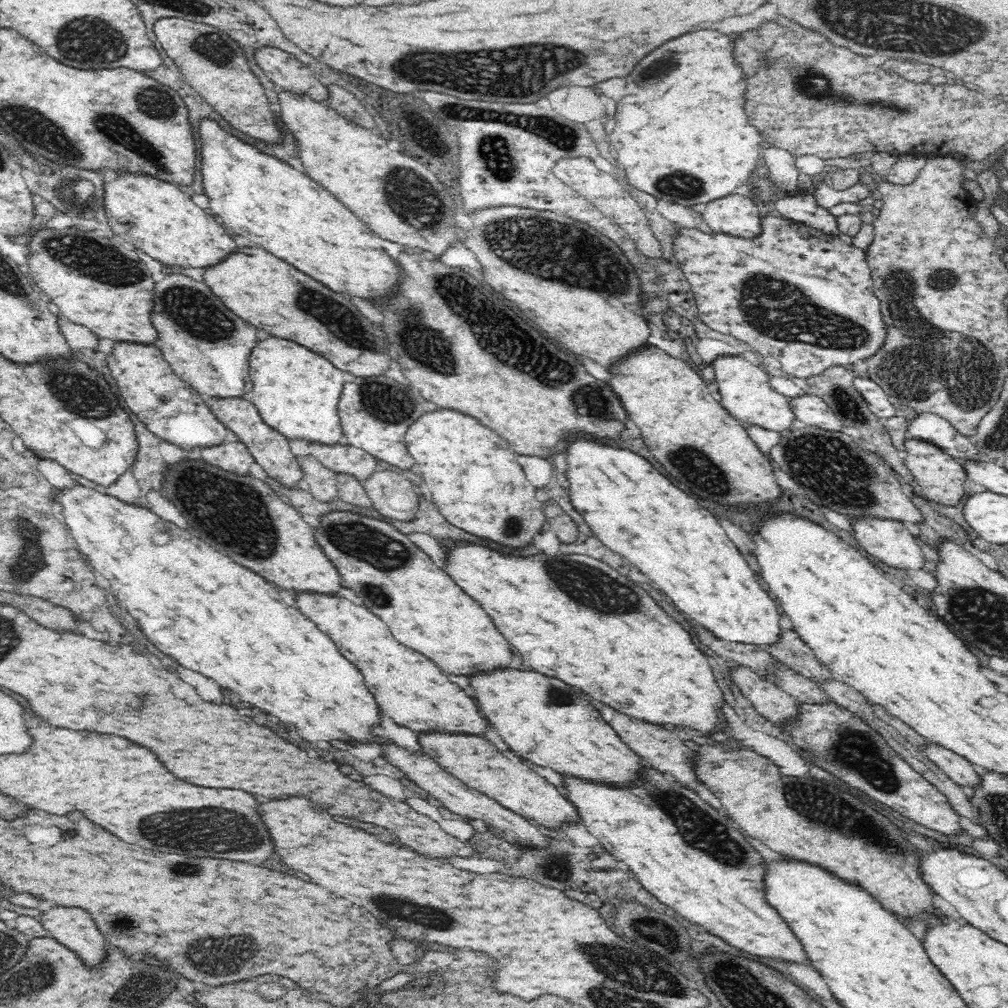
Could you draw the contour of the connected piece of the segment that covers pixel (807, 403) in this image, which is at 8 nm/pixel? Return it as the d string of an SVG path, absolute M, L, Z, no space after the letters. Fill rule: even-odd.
M804 394L790 401L795 416L805 426L815 426L830 432L842 432L843 423L836 417L832 407L821 398L813 394Z

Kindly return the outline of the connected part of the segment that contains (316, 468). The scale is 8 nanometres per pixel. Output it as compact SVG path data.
M304 455L299 462L304 473L304 487L310 491L314 498L320 502L332 502L336 500L338 492L337 475L333 470L326 468L317 458Z

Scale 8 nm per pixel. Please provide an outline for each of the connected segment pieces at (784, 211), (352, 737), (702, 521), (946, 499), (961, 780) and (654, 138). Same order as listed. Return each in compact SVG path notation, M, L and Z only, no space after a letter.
M813 195L780 196L774 206L788 220L813 226L823 233L833 236L840 233L836 217L828 209L818 205Z
M83 483L74 485L72 488L60 489L60 500L56 500L60 504L62 502L62 494L68 494L68 498L64 500L64 516L68 520L68 526L72 528L76 540L82 546L82 552L88 554L92 558L94 568L108 578L110 588L118 594L118 598L126 604L126 610L132 614L132 621L138 622L140 628L144 630L144 634L154 642L154 646L168 654L172 660L178 660L180 666L188 668L188 670L196 670L198 674L214 680L218 686L236 692L244 702L250 702L252 706L276 716L284 728L288 730L296 730L296 734L306 740L306 742L346 742L346 744L381 744L382 740L378 740L379 735L376 728L380 728L382 724L382 712L378 701L374 694L368 689L368 685L364 683L363 672L360 671L356 664L348 660L336 643L322 630L319 630L309 618L304 615L301 610L289 606L280 598L280 592L276 590L273 583L269 583L263 576L250 572L248 568L238 566L236 562L232 562L228 556L216 552L214 548L210 548L208 544L204 544L202 540L190 536L190 532L184 532L180 528L176 528L170 522L164 522L163 518L158 518L156 513L150 512L150 509L140 506L130 506L124 504L121 500L108 495L107 493L96 492L90 485L86 486Z
M576 440L570 444L570 448L565 448L566 461L568 461L568 480L570 480L569 494L572 499L572 505L582 517L594 534L601 542L613 550L615 553L625 556L633 566L637 567L640 572L645 574L651 581L658 584L660 590L668 596L669 602L673 604L677 610L684 613L686 618L693 624L703 627L706 631L712 632L717 640L724 640L725 643L755 644L757 647L768 648L772 644L782 643L783 629L780 626L782 620L781 610L776 606L776 600L770 598L770 594L764 590L764 586L758 582L758 576L754 574L754 570L748 566L748 562L744 560L744 556L740 554L740 550L736 548L736 544L728 538L726 530L720 526L718 518L708 512L706 508L702 508L694 498L690 498L686 492L682 492L680 488L676 488L670 480L666 480L660 472L656 472L650 462L646 462L644 458L628 452L628 450L616 450L616 448L608 448L596 442L588 442L588 440Z
M908 439L904 442L904 462L916 480L918 493L932 503L956 506L964 500L967 491L967 469L959 460L930 442Z
M929 743L923 749L924 754L928 759L932 759L940 769L962 786L969 786L976 789L982 784L982 775L986 774L986 770L981 770L963 756L952 752L948 748L938 746L937 744Z
M692 32L650 52L626 78L627 93L616 106L616 116L612 116L616 126L607 136L616 154L614 158L622 164L634 188L657 200L691 207L723 199L734 194L736 188L751 184L753 175L761 168L761 154L756 152L762 140L742 110L744 74L732 62L730 52L732 44L728 36Z

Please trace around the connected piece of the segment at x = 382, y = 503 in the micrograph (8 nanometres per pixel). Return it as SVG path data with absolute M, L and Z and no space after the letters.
M380 470L374 472L367 482L362 483L362 487L365 488L369 499L372 501L373 508L389 520L410 522L419 514L420 496L414 492L414 482L404 477L394 470Z

